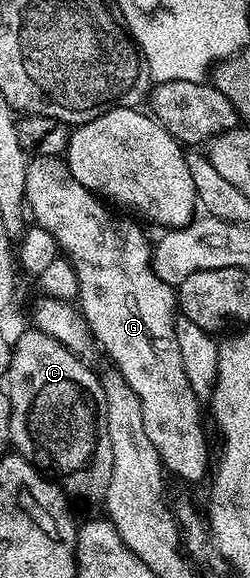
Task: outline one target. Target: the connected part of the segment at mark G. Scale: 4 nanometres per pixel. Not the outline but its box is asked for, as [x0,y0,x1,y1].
[26,155,208,482]

